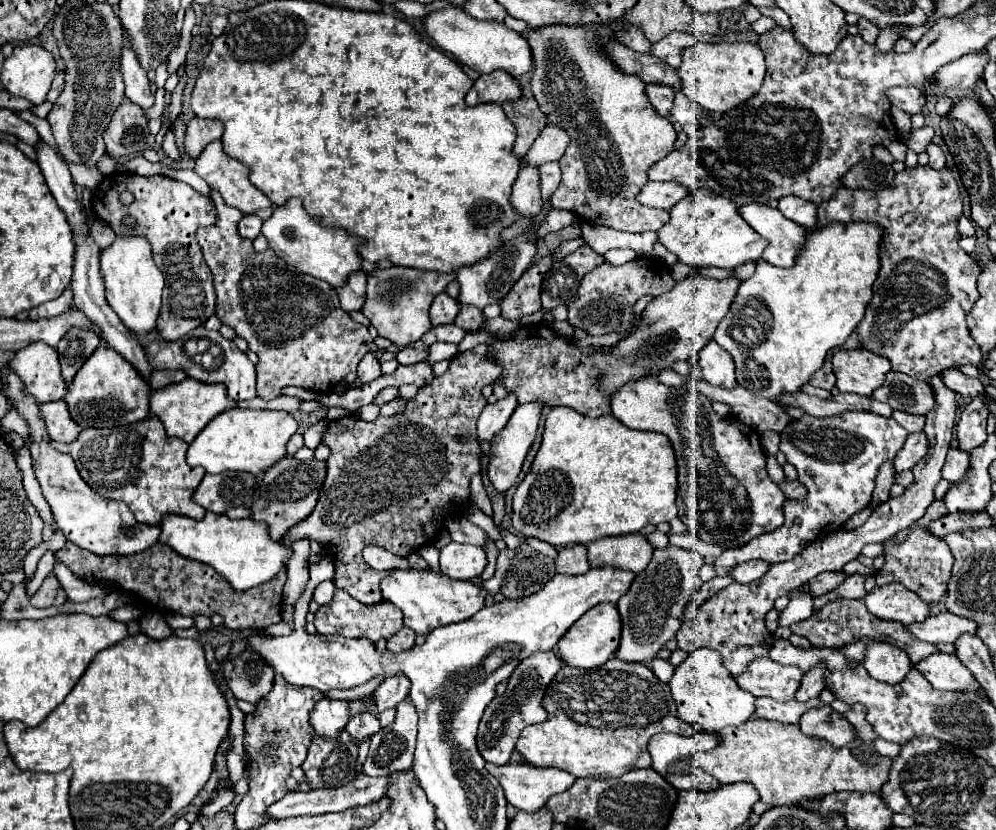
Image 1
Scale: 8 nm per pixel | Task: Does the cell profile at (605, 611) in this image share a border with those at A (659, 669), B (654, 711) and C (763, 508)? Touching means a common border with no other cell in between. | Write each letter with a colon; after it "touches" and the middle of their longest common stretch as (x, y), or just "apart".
A: apart
B: touches (587, 668)
C: apart

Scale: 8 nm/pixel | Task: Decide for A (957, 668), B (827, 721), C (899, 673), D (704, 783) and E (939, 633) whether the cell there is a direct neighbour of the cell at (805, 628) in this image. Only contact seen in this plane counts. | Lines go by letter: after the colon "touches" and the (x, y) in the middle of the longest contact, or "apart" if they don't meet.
A: touches (924, 657)
B: apart
C: touches (898, 647)
D: apart
E: touches (919, 638)

